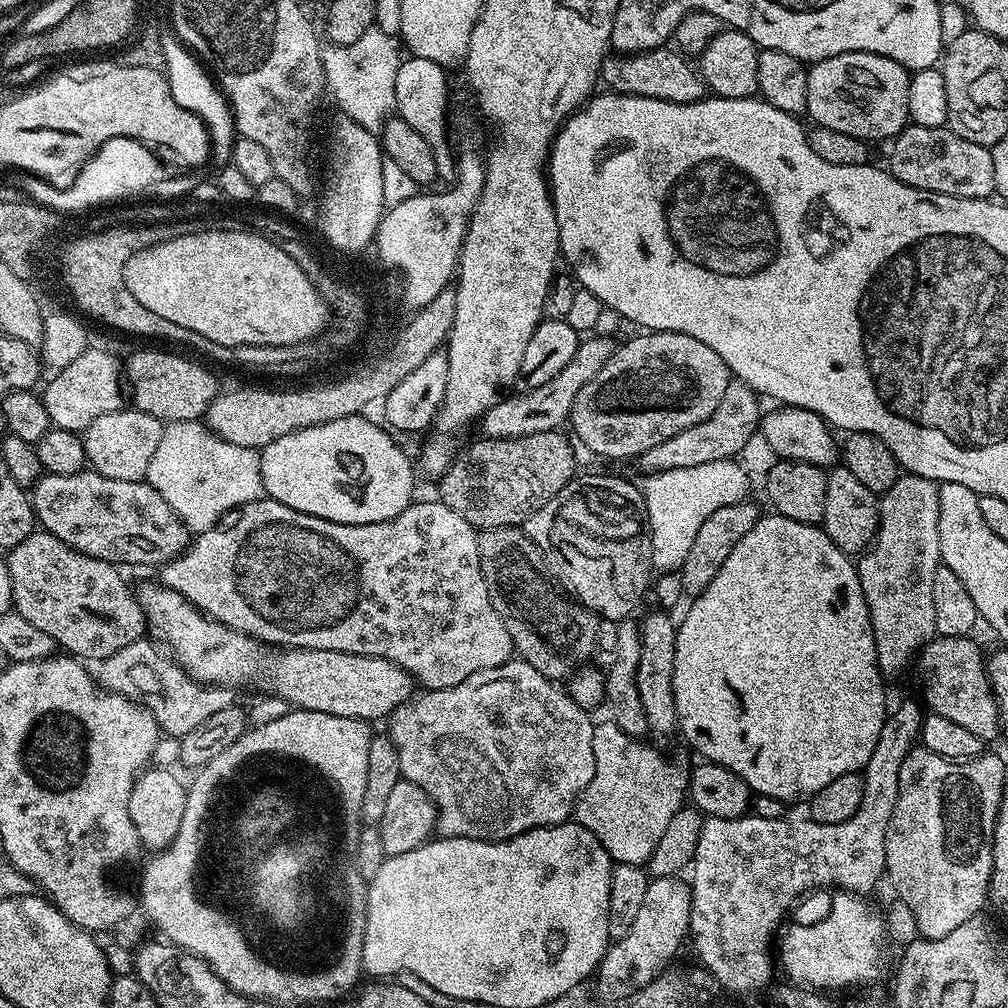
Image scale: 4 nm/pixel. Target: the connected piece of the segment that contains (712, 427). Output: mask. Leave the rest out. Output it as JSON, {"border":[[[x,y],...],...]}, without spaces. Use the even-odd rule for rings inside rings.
{"border":[[[735,378],[729,379],[726,394],[722,394],[722,402],[718,402],[718,410],[714,410],[714,414],[710,414],[710,418],[690,426],[690,430],[682,430],[682,434],[674,434],[674,438],[666,438],[666,442],[658,442],[658,446],[650,446],[650,450],[646,450],[638,457],[641,470],[644,471],[644,474],[683,470],[685,466],[703,466],[705,462],[718,462],[739,457],[741,455],[739,452],[751,442],[752,435],[755,432],[757,435],[758,429],[761,427],[760,400],[761,397],[749,384]]]}

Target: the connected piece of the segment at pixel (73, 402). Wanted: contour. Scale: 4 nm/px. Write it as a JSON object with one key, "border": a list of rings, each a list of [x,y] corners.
{"border":[[[90,346],[70,366],[59,369],[48,385],[43,385],[42,399],[50,414],[53,425],[71,432],[83,433],[84,429],[102,414],[116,412],[122,407],[120,384],[122,388],[122,364],[108,352],[96,346]]]}

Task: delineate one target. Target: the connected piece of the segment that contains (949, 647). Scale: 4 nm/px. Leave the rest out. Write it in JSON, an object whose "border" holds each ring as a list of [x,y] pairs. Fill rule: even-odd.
{"border":[[[971,635],[936,636],[920,649],[914,668],[920,671],[920,684],[924,687],[922,704],[929,713],[942,714],[942,718],[950,718],[950,722],[970,730],[979,740],[991,742],[1002,732],[1000,711],[988,681],[985,653],[980,653],[972,639]]]}

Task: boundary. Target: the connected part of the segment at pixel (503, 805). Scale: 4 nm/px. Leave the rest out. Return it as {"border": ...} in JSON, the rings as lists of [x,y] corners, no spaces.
{"border":[[[513,658],[507,660],[502,666],[494,666],[490,670],[478,670],[478,674],[470,674],[470,678],[466,678],[466,682],[458,682],[458,686],[433,688],[413,695],[412,699],[395,708],[391,716],[387,717],[386,735],[394,742],[394,746],[398,750],[401,777],[414,782],[414,786],[426,790],[426,794],[432,799],[432,804],[436,807],[435,831],[441,837],[509,840],[535,828],[565,823],[573,815],[576,799],[586,790],[586,786],[590,786],[590,778],[594,778],[594,730],[596,724],[588,716],[591,716],[589,709],[574,703],[563,687],[557,686],[542,674],[538,674],[538,670],[534,670],[534,666],[530,666],[526,661]]]}

